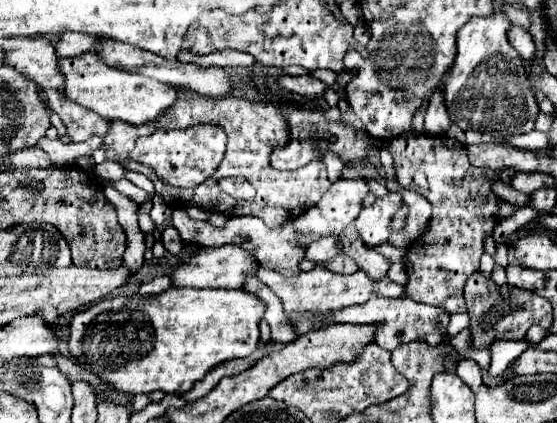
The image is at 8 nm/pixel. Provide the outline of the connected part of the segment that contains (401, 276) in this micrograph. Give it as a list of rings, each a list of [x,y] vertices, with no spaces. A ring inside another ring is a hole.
[[[394,263],[394,265],[390,267],[390,271],[388,271],[388,277],[390,277],[394,283],[406,287],[406,285],[408,285],[408,269],[406,269],[406,265],[404,265],[404,263]]]

